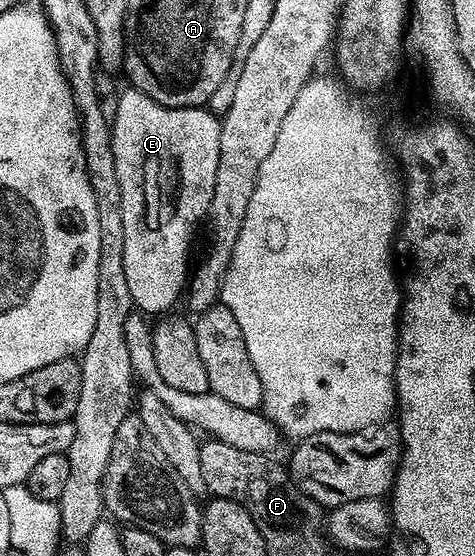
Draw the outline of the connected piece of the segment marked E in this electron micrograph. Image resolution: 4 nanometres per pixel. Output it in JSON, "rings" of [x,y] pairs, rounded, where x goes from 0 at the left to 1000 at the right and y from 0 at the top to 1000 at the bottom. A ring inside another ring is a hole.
{"rings":[[[267,158],[255,169],[240,178],[242,205],[238,198],[229,218],[246,331],[255,331],[255,388],[263,396],[263,504],[286,559],[309,568],[343,568],[387,527],[404,477],[402,433],[411,428],[411,412],[425,399],[429,405],[444,381],[448,331],[457,331],[457,295],[465,281],[465,219],[436,194],[347,192],[282,158]]]}

